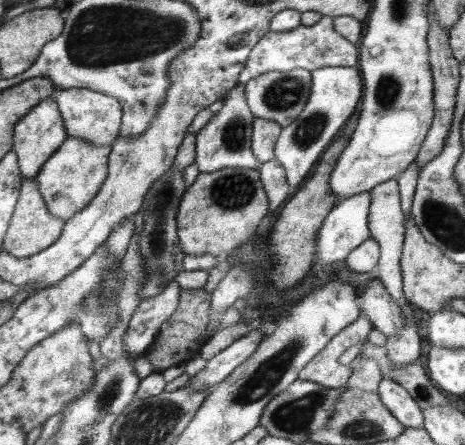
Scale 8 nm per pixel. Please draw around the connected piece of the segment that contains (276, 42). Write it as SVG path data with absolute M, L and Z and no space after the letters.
M322 16L315 25L299 26L284 32L269 30L250 49L247 69L240 74L239 84L246 84L250 79L268 71L291 71L301 68L312 72L320 67L356 67L359 61L359 45L351 43L337 33L333 20L332 17Z

